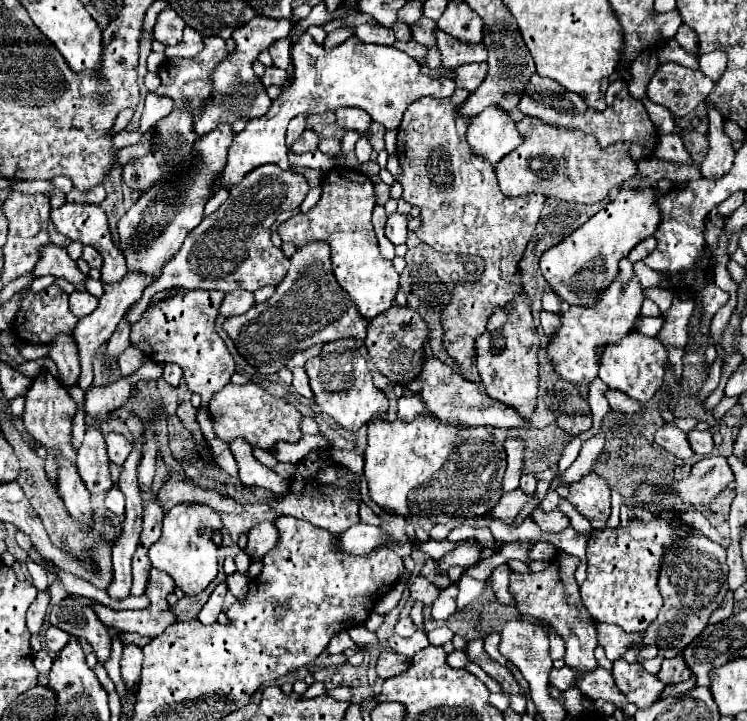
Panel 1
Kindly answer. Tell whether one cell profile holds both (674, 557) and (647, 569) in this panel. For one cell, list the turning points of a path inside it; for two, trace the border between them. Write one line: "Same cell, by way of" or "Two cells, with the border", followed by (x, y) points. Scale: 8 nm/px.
Two cells, with the border (661, 594), (657, 582), (663, 554), (666, 549), (669, 549), (669, 546), (673, 545), (675, 538), (688, 533)

